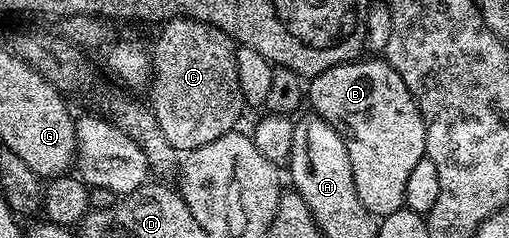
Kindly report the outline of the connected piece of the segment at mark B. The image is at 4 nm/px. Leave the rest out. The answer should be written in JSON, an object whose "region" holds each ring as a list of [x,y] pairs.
{"region":[[[352,59],[310,78],[310,108],[341,135],[353,167],[357,199],[377,219],[404,208],[405,182],[425,156],[425,123],[405,79],[385,59]]]}

